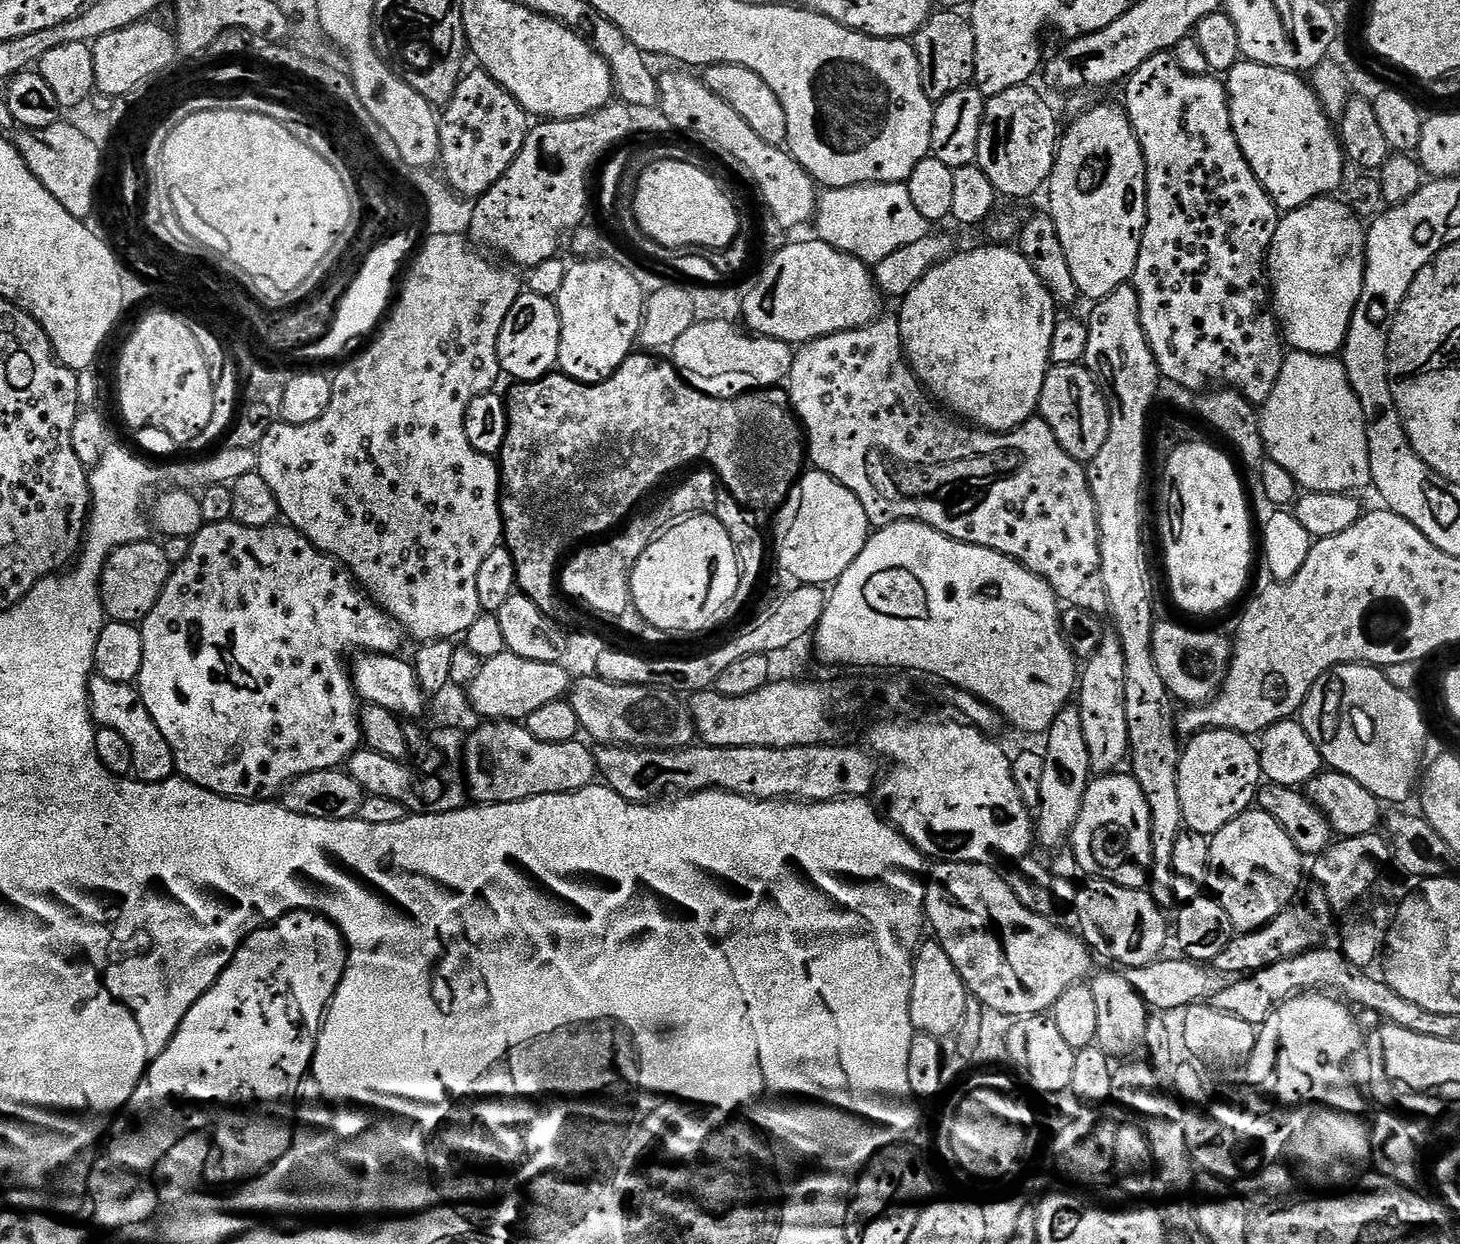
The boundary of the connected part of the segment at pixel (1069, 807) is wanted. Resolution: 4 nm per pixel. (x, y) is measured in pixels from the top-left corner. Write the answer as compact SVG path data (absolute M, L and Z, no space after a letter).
M1076 706L1064 708L1054 718L1046 733L1048 745L1042 748L1042 794L1034 816L1034 836L1044 848L1056 850L1071 837L1072 827L1078 822L1088 782L1093 775L1090 750L1086 750L1086 734L1082 734L1082 718Z

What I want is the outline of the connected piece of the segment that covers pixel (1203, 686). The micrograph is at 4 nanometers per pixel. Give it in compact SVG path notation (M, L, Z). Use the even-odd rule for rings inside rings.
M1180 624L1152 625L1154 666L1158 666L1169 693L1184 706L1207 704L1220 691L1232 667L1232 645L1233 641L1220 632L1195 632Z

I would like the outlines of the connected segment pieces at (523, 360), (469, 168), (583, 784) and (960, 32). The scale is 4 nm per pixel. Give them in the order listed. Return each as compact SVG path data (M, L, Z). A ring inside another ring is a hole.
M521 291L520 297L510 306L506 322L498 334L498 362L505 377L513 376L516 382L540 380L549 375L558 364L560 345L560 312L553 297Z
M483 70L475 71L465 71L461 75L450 102L443 105L438 116L440 121L440 158L438 164L439 167L444 167L442 176L448 188L464 198L480 197L483 192L490 190L490 186L494 186L494 182L498 182L498 178L502 178L502 174L506 174L506 170L510 170L514 158L520 153L526 142L530 127L530 116L522 105L490 74Z
M484 722L481 728L473 730L462 744L462 767L464 769L464 779L468 789L468 795L476 804L501 804L502 802L514 802L515 800L525 800L531 796L541 796L542 794L575 794L578 790L588 787L597 779L598 769L593 749L587 748L586 745L580 744L579 739L570 742L538 742L534 734L530 734L527 726L520 722Z
M936 10L914 37L922 90L934 102L969 87L976 78L976 39L971 19L956 10Z

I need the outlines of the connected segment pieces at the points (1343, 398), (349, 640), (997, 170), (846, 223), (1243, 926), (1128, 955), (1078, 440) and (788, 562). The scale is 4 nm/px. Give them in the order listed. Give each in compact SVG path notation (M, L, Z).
M1289 351L1284 357L1282 370L1274 381L1274 390L1270 390L1270 398L1266 398L1259 414L1267 459L1290 470L1301 489L1309 492L1356 494L1359 493L1359 488L1367 489L1371 485L1368 421L1364 407L1360 405L1360 399L1356 397L1356 391L1346 374L1343 359Z
M227 520L221 524L205 524L196 536L191 538L190 554L186 554L186 558L181 564L175 565L172 575L169 576L166 586L162 590L162 594L158 598L158 602L154 606L154 610L150 610L150 614L139 625L142 634L142 670L138 687L142 702L146 702L146 710L150 710L150 718L154 718L154 722L158 726L158 730L162 730L162 738L166 738L166 742L170 742L170 750L174 754L174 762L176 763L177 773L183 779L194 782L198 786L202 786L206 790L210 790L219 796L233 796L235 800L255 800L257 798L271 797L271 792L279 793L290 781L296 779L302 774L310 774L318 770L326 770L327 768L340 768L347 761L353 752L357 751L362 744L362 733L360 731L360 718L358 715L358 697L356 689L352 687L352 678L350 675L349 665L344 664L344 652L348 652L351 648L355 650L363 650L365 652L386 652L389 654L399 653L400 647L406 640L406 633L400 627L400 623L389 616L383 608L379 608L369 597L368 593L360 587L352 578L352 573L348 571L348 567L340 561L335 560L330 554L326 554L322 550L318 550L313 544L306 539L296 528L291 526L273 526L271 528L251 528L250 526L242 526L232 520Z
M1027 83L1002 90L1002 94L987 97L984 106L976 163L1001 197L1024 200L1041 191L1052 176L1062 128L1056 125L1055 110L1032 87Z
M907 183L859 184L853 188L829 188L821 191L816 201L815 224L815 235L819 239L869 266L882 262L882 258L890 258L894 250L902 250L902 246L910 246L910 242L919 242L930 234L930 221L922 218L914 202L910 202L910 190Z
M1243 812L1211 837L1206 888L1216 897L1222 910L1230 914L1230 922L1237 933L1258 930L1289 907L1295 901L1292 899L1303 876L1305 879L1305 857L1298 846L1294 846L1290 834L1286 834L1268 812Z
M1099 878L1087 882L1076 889L1074 909L1080 919L1079 935L1091 951L1097 957L1109 956L1116 963L1113 965L1124 968L1142 967L1161 959L1160 951L1170 944L1170 920L1164 917L1165 909L1157 904L1151 891L1118 886Z
M1083 363L1049 367L1044 375L1044 385L1040 395L1039 419L1044 420L1054 430L1054 438L1070 454L1070 458L1090 462L1102 450L1106 434L1110 430L1108 397L1102 391L1095 376Z
M808 470L801 475L798 481L798 494L802 498L800 504L800 520L794 521L794 526L792 526L792 536L788 536L788 544L784 544L784 556L778 561L780 568L785 568L790 575L793 576L793 581L799 582L800 584L818 584L821 586L831 586L839 580L842 574L846 574L846 570L854 562L854 558L858 558L858 554L862 554L862 550L866 546L868 537L870 535L870 525L868 522L868 515L866 510L862 506L862 502L858 499L856 495L850 490L846 490L846 486L842 486L838 481L834 479L833 476L828 476L825 472L819 470Z

